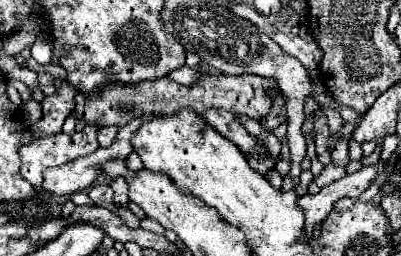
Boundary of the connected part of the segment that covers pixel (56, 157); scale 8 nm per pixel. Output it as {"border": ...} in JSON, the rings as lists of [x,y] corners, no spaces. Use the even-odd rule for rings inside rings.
{"border":[[[99,125],[85,127],[83,131],[75,131],[73,135],[49,135],[43,139],[33,139],[29,145],[19,149],[21,155],[21,175],[33,185],[39,187],[43,183],[45,167],[59,167],[67,161],[75,161],[79,157],[91,155],[99,147],[95,131]]]}

